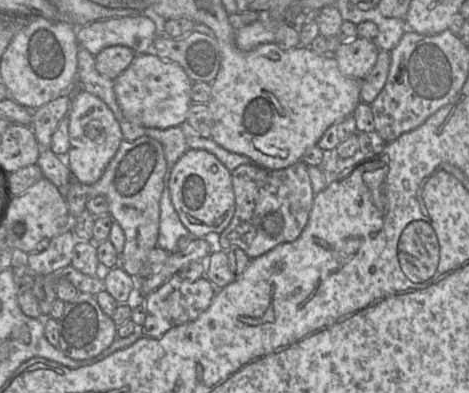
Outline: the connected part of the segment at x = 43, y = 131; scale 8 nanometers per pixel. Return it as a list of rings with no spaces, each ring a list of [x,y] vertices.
[[[61,95],[32,112],[32,129],[42,147],[50,148],[52,135],[70,108],[71,97]]]

